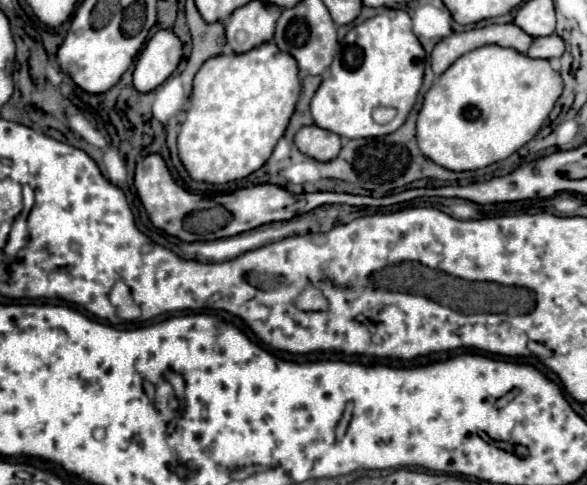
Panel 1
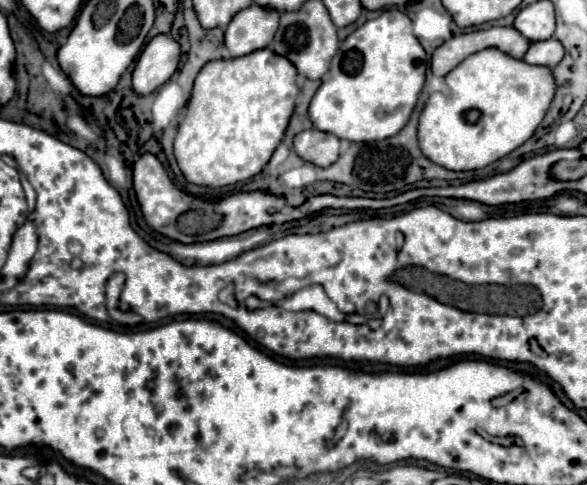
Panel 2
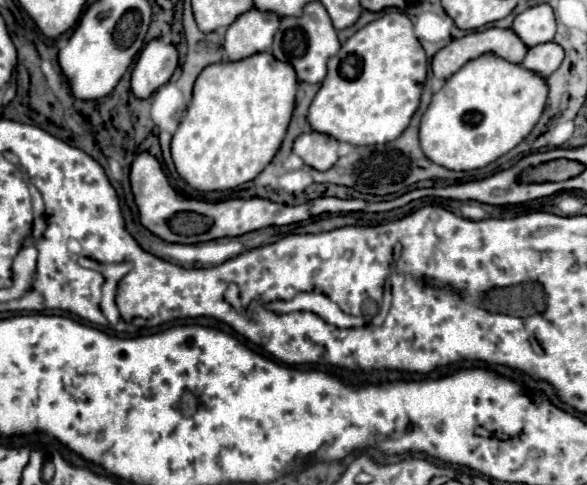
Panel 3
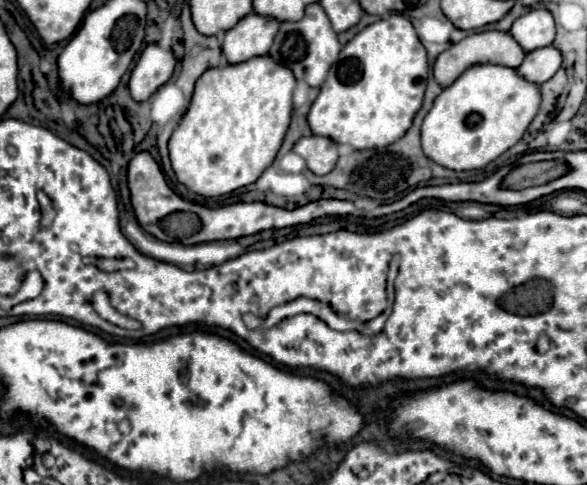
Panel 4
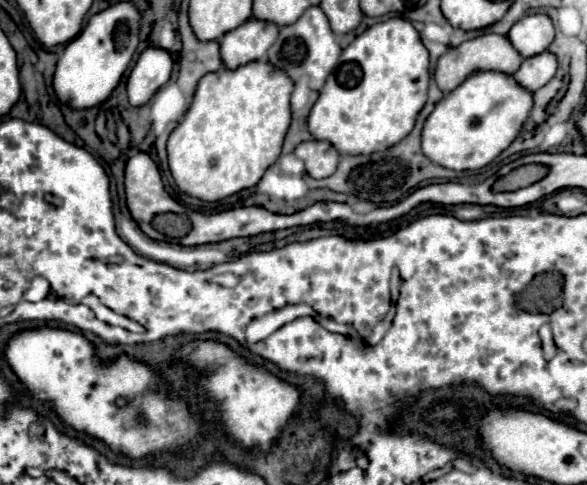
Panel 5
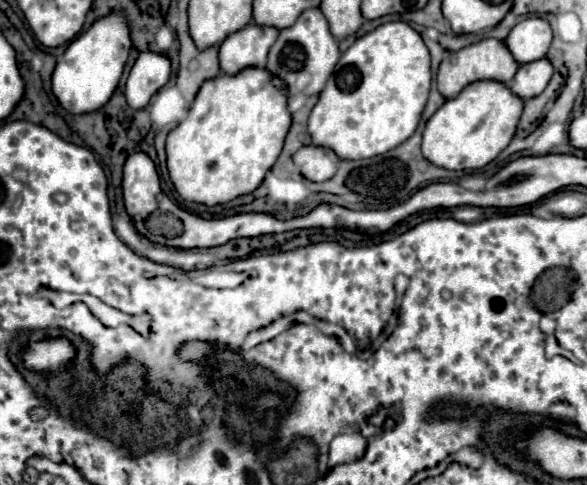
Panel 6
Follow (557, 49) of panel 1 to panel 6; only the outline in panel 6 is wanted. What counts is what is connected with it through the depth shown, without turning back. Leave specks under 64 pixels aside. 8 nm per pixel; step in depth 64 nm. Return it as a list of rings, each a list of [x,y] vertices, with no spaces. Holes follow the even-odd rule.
[[[540,58],[540,60],[534,60],[534,62],[528,62],[528,64],[522,64],[516,72],[516,76],[512,78],[512,92],[516,92],[520,98],[528,100],[532,96],[538,96],[546,84],[550,82],[554,74],[554,66],[548,58]]]

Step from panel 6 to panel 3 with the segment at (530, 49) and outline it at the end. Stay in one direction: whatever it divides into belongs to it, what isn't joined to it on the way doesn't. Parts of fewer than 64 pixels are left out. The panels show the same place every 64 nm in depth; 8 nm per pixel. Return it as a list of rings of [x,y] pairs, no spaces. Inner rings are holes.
[[[536,4],[528,10],[520,12],[514,18],[512,30],[522,38],[526,46],[536,46],[542,42],[550,42],[556,32],[554,12],[550,4]]]

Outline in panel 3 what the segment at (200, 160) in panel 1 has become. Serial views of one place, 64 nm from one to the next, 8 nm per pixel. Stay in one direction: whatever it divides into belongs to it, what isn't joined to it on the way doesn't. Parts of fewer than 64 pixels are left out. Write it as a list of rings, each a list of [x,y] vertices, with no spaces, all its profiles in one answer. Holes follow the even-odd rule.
[[[258,52],[238,62],[206,66],[194,84],[192,102],[172,138],[178,174],[196,190],[230,190],[254,180],[274,158],[286,134],[298,78],[292,64]]]

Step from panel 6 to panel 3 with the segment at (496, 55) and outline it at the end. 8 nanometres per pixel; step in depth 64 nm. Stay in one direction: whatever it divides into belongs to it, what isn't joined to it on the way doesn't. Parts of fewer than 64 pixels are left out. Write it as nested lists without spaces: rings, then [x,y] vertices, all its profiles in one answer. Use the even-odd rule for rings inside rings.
[[[488,28],[472,32],[448,42],[442,50],[438,50],[432,58],[432,72],[436,78],[446,80],[468,60],[484,52],[494,52],[504,60],[520,64],[528,52],[528,46],[510,28]]]

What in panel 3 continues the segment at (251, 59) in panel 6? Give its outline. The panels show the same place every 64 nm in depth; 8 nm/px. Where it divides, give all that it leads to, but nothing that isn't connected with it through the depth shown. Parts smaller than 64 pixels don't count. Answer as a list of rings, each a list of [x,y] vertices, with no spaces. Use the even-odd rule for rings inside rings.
[[[252,8],[240,14],[226,30],[224,50],[230,60],[242,60],[256,52],[266,52],[272,46],[272,36],[280,26],[280,16]]]

